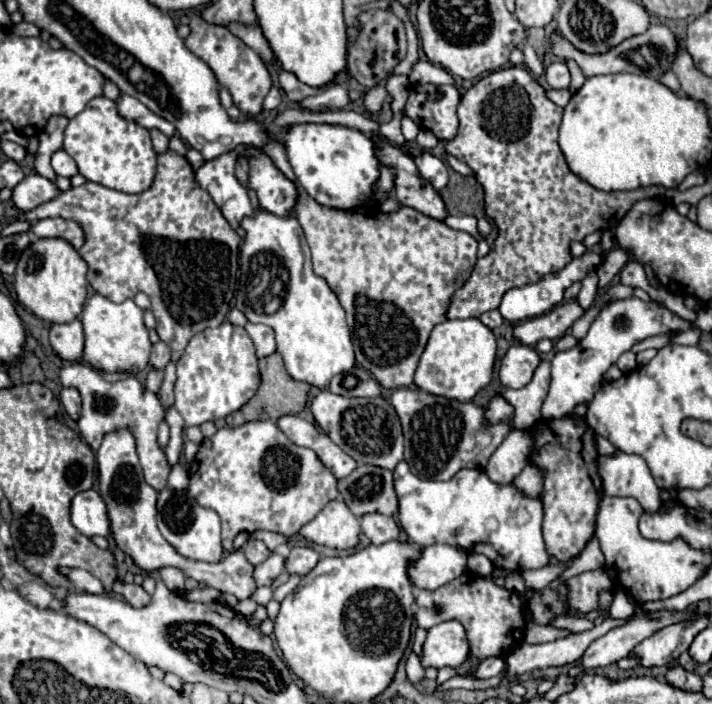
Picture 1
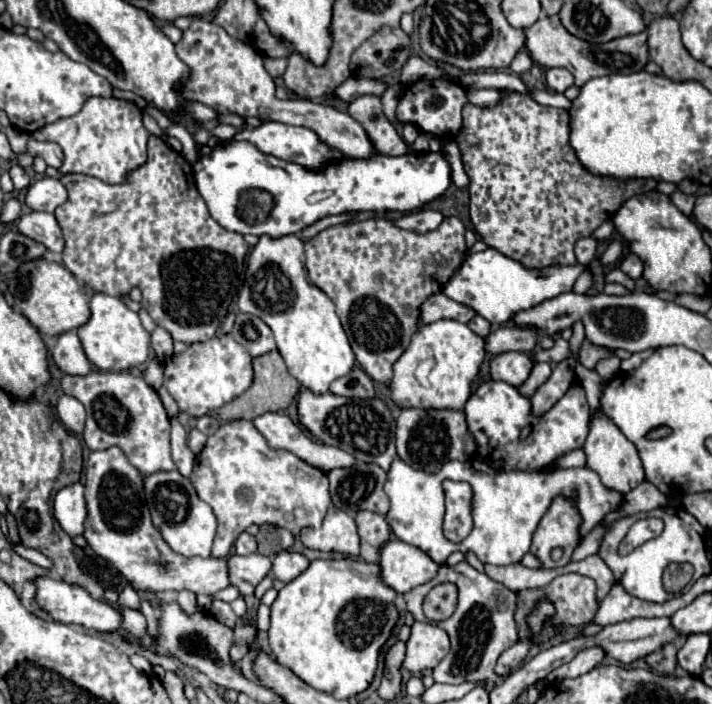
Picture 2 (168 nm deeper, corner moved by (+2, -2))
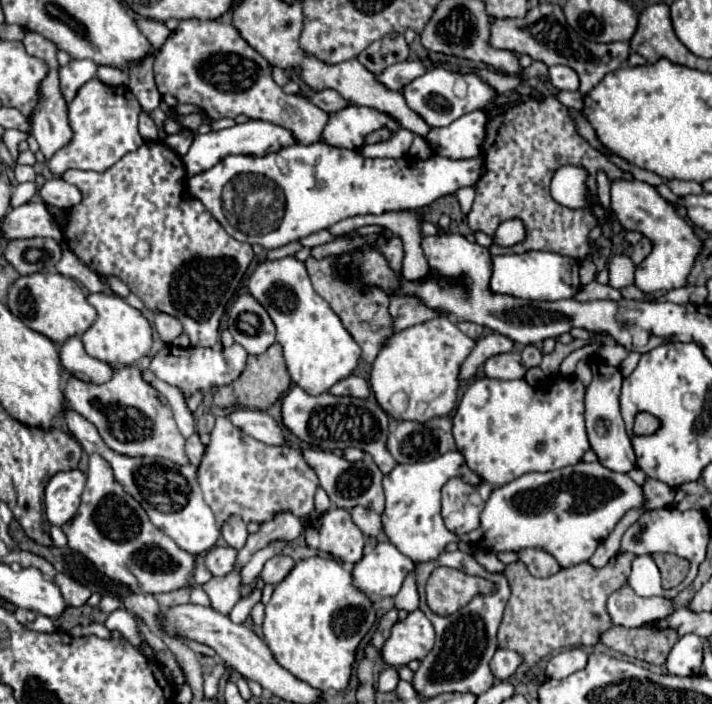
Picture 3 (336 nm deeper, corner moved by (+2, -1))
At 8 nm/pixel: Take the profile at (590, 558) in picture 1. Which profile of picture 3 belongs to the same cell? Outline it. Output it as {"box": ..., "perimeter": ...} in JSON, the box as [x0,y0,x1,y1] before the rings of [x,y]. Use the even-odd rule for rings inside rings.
{"box":[490,649,522,681],"perimeter":[[[498,649],[490,661],[490,669],[492,675],[500,681],[506,681],[514,675],[516,667],[522,663],[522,657],[518,657],[518,653],[514,651],[506,651],[506,649]]]}

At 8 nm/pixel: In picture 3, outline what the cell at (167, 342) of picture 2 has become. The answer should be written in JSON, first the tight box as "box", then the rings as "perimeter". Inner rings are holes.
{"box":[154,311,182,343],"perimeter":[[[160,311],[154,317],[154,327],[156,327],[156,331],[158,331],[158,335],[160,335],[160,339],[164,343],[172,343],[182,333],[180,321],[174,315],[160,313]]]}

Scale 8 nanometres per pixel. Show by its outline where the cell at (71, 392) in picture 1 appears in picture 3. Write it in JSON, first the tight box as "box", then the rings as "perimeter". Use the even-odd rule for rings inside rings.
{"box":[64,409,220,555],"perimeter":[[[66,409],[64,419],[74,439],[82,445],[82,449],[88,455],[98,451],[110,463],[114,471],[114,481],[120,483],[122,489],[142,505],[150,521],[158,529],[162,529],[170,539],[174,539],[180,545],[180,549],[192,555],[200,555],[210,551],[216,545],[220,537],[220,529],[216,525],[212,509],[202,499],[194,465],[176,465],[174,461],[162,459],[162,457],[128,457],[122,453],[116,453],[102,441],[98,429],[82,415],[74,413],[72,409]]]}

